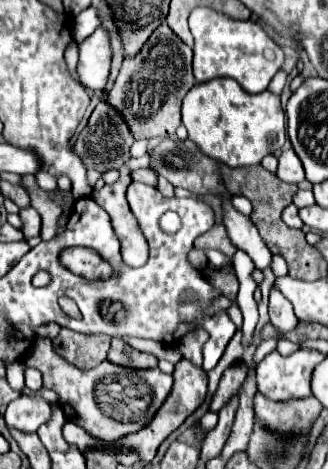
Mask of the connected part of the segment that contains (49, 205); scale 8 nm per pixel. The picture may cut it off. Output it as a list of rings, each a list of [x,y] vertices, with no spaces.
[[[24,175],[22,187],[30,195],[30,205],[42,217],[42,233],[40,233],[42,241],[50,241],[56,235],[56,223],[58,223],[58,217],[63,213],[62,203],[75,201],[72,197],[72,191],[56,189],[54,193],[46,193],[38,187],[34,175]]]

